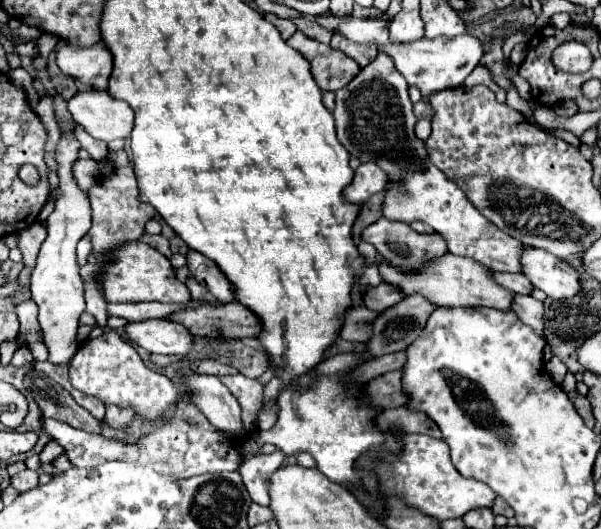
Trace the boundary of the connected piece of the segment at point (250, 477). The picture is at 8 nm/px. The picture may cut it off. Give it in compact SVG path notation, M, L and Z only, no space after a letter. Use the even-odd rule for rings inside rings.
M275 450L273 454L257 454L249 460L245 460L239 468L243 484L251 496L253 502L267 506L269 494L267 494L267 478L285 462L285 454L281 450Z

